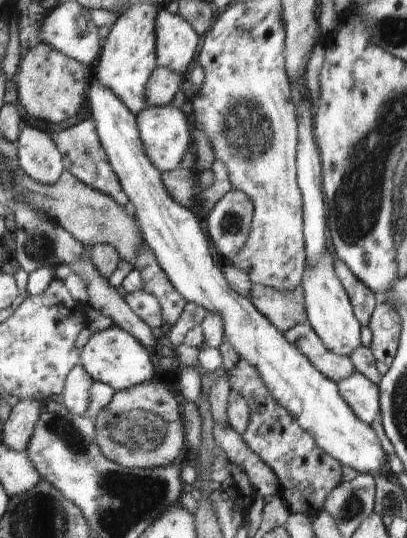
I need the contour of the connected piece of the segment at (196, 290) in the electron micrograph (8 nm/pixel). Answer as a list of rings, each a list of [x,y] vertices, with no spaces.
[[[93,77],[89,83],[86,98],[90,104],[90,119],[96,124],[96,134],[100,139],[100,144],[106,151],[110,166],[119,178],[122,190],[129,198],[131,212],[136,218],[141,238],[152,249],[160,268],[166,273],[166,278],[172,283],[178,294],[188,303],[192,302],[205,308],[207,312],[221,315],[225,342],[235,348],[240,359],[256,367],[266,388],[273,394],[273,399],[286,410],[289,410],[291,416],[305,431],[312,435],[315,443],[320,446],[324,453],[338,460],[341,465],[350,466],[359,473],[374,475],[376,472],[380,472],[382,464],[387,460],[387,455],[370,425],[364,424],[364,421],[355,415],[355,412],[342,398],[337,384],[316,370],[307,356],[304,356],[292,343],[289,343],[283,333],[264,315],[260,314],[250,299],[236,294],[229,287],[223,272],[212,261],[212,256],[208,251],[208,240],[204,236],[202,226],[200,226],[200,218],[195,211],[178,204],[168,194],[161,179],[162,173],[146,156],[144,145],[139,137],[135,114],[108,87],[103,87],[96,77]]]

